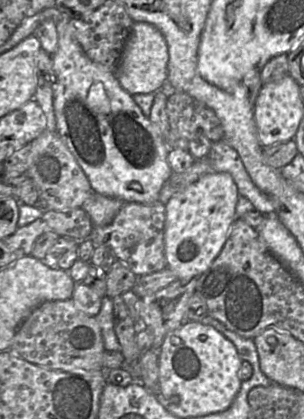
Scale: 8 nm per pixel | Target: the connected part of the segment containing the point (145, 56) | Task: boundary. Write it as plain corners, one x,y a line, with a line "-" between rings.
134,22
115,75
122,88
131,95
155,93
166,87
168,60
168,46
163,34
147,22

